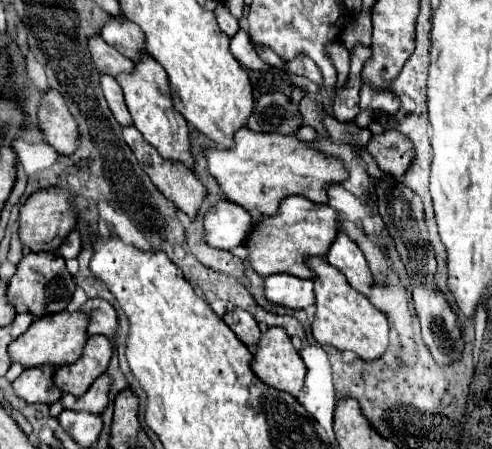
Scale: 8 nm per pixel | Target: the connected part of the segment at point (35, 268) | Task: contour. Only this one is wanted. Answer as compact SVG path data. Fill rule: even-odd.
M40 251L40 253L28 253L22 257L22 261L16 267L14 277L8 283L6 299L12 303L16 311L28 311L34 317L60 313L68 307L74 293L74 277L68 273L64 259L56 255L54 251Z

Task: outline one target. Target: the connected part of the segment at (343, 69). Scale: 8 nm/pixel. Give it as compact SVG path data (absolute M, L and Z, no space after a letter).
M336 41L328 47L328 55L330 59L334 61L334 67L337 71L337 83L335 85L335 91L338 91L344 83L348 80L348 67L350 67L350 53L346 51L346 47Z

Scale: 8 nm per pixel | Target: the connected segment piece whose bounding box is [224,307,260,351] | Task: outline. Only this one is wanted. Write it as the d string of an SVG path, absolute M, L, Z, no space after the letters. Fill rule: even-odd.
M236 307L232 311L226 311L224 315L224 323L238 335L238 339L248 347L248 349L256 349L258 339L260 339L260 329L256 319L244 311L242 307Z

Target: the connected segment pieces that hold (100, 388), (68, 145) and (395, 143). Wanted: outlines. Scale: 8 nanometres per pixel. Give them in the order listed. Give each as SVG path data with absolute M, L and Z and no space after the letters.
M102 375L90 385L90 389L82 397L62 395L62 405L64 409L70 411L86 411L86 413L100 415L108 405L108 387L110 387L110 377Z
M48 89L42 95L42 103L38 107L38 121L44 141L52 145L58 153L70 155L72 151L76 151L78 127L68 107L64 105L62 95L56 89Z
M396 129L384 131L382 135L372 135L366 151L376 159L380 171L394 179L402 177L414 159L414 147L410 139Z

